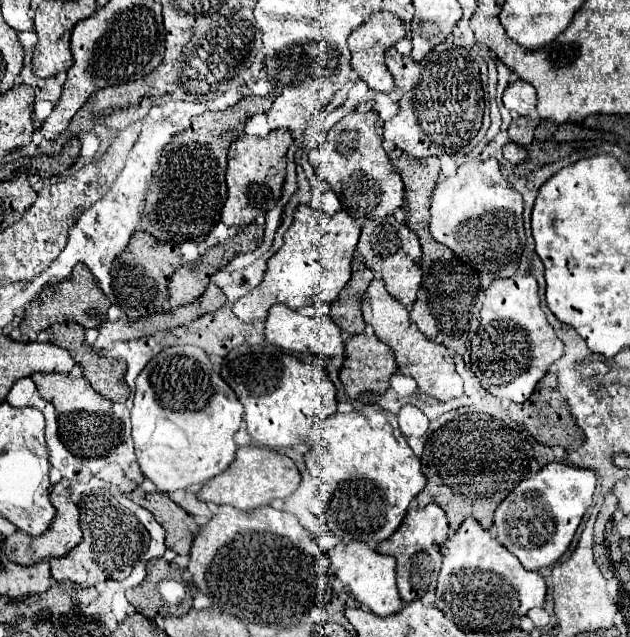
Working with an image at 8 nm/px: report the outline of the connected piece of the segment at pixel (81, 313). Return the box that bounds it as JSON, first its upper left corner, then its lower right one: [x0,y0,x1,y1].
[20,264,110,342]

